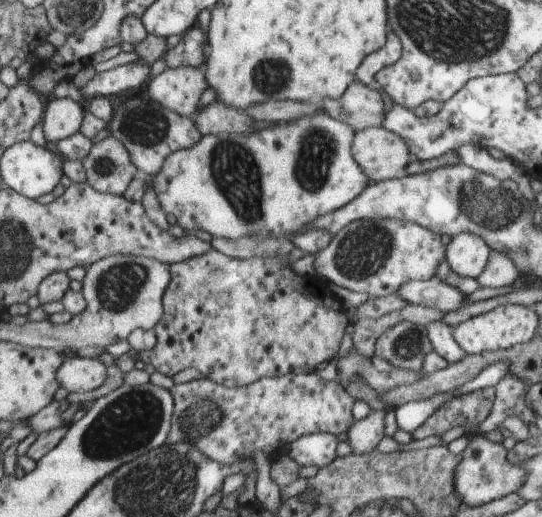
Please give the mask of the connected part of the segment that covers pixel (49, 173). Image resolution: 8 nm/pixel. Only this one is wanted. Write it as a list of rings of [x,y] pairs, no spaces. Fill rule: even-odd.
[[[24,141],[17,143],[6,151],[2,159],[3,177],[8,187],[15,188],[18,192],[37,199],[48,192],[54,192],[64,178],[64,159],[56,156],[50,148],[38,146],[36,142]]]

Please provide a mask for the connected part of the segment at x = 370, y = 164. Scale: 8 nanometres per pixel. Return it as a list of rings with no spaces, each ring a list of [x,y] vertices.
[[[372,127],[356,132],[352,153],[374,183],[394,179],[410,162],[409,143],[387,128]]]

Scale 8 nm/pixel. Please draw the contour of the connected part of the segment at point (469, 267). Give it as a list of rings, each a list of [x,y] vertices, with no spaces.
[[[462,233],[447,246],[445,260],[460,276],[476,279],[488,268],[493,250],[481,235]]]

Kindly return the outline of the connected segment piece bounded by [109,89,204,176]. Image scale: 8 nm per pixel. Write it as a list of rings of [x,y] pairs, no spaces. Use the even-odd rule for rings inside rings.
[[[136,89],[118,97],[116,114],[110,123],[112,134],[129,148],[134,164],[144,175],[155,176],[165,168],[170,156],[182,149],[192,148],[203,139],[203,132],[192,117],[182,116],[178,111],[148,99],[146,89]]]

